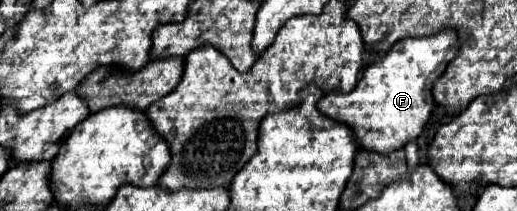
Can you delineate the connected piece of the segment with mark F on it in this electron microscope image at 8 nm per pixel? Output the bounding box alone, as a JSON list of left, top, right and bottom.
[318,26,460,154]

